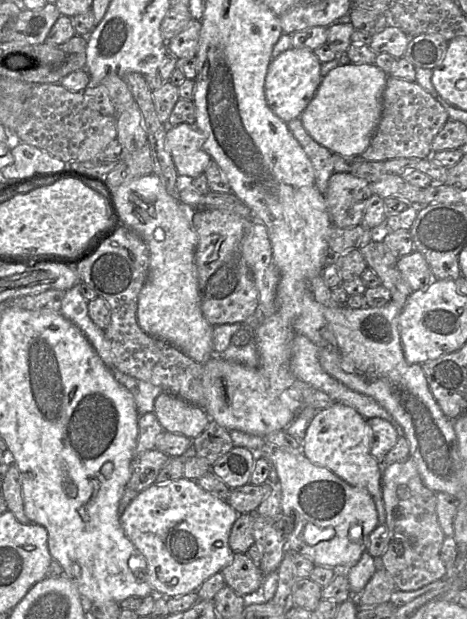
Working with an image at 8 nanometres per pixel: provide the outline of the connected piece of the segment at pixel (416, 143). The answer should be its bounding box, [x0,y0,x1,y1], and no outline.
[360,76,449,162]

